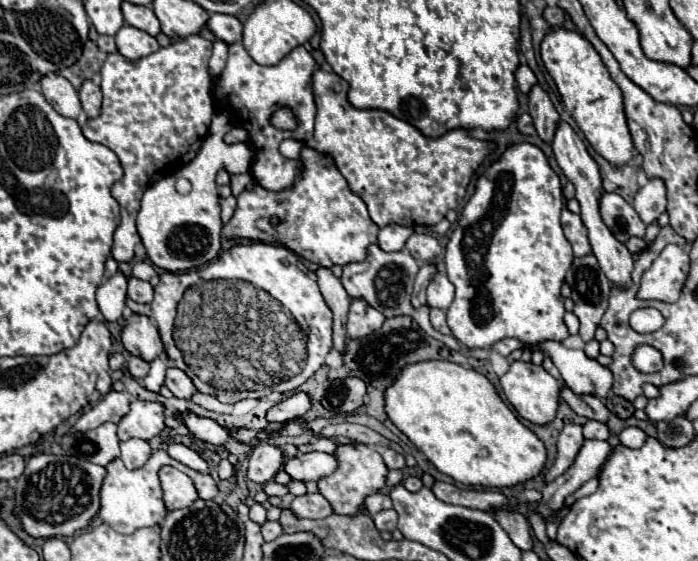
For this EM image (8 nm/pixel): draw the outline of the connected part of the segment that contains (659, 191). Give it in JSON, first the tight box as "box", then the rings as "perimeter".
{"box":[632,179,666,225],"perimeter":[[[650,179],[644,187],[638,189],[632,207],[640,219],[650,225],[666,211],[666,187],[662,179]]]}

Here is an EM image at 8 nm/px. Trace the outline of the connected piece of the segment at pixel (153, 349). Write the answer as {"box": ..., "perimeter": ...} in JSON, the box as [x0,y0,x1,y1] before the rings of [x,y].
{"box":[122,315,164,363],"perimeter":[[[134,315],[126,321],[122,329],[122,343],[130,355],[136,355],[148,363],[164,355],[164,343],[158,327],[144,315]]]}

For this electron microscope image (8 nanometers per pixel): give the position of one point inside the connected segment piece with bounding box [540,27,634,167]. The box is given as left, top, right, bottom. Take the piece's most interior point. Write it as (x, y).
(591, 97)

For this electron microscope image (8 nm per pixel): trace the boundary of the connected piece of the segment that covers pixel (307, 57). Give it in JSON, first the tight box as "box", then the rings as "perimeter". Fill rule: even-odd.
{"box":[214,43,316,191],"perimeter":[[[232,43],[228,49],[226,69],[220,73],[214,85],[214,99],[220,101],[226,109],[232,109],[232,121],[244,127],[250,133],[250,147],[254,147],[254,163],[250,167],[252,177],[268,191],[282,191],[290,187],[294,177],[300,173],[300,163],[296,159],[286,159],[280,155],[278,145],[282,139],[312,139],[314,135],[314,119],[316,119],[316,103],[312,95],[312,75],[316,69],[316,59],[300,45],[290,51],[278,65],[262,67],[258,65],[242,43]],[[278,105],[288,105],[294,109],[300,119],[300,127],[296,131],[278,131],[268,121],[272,111]]]}

